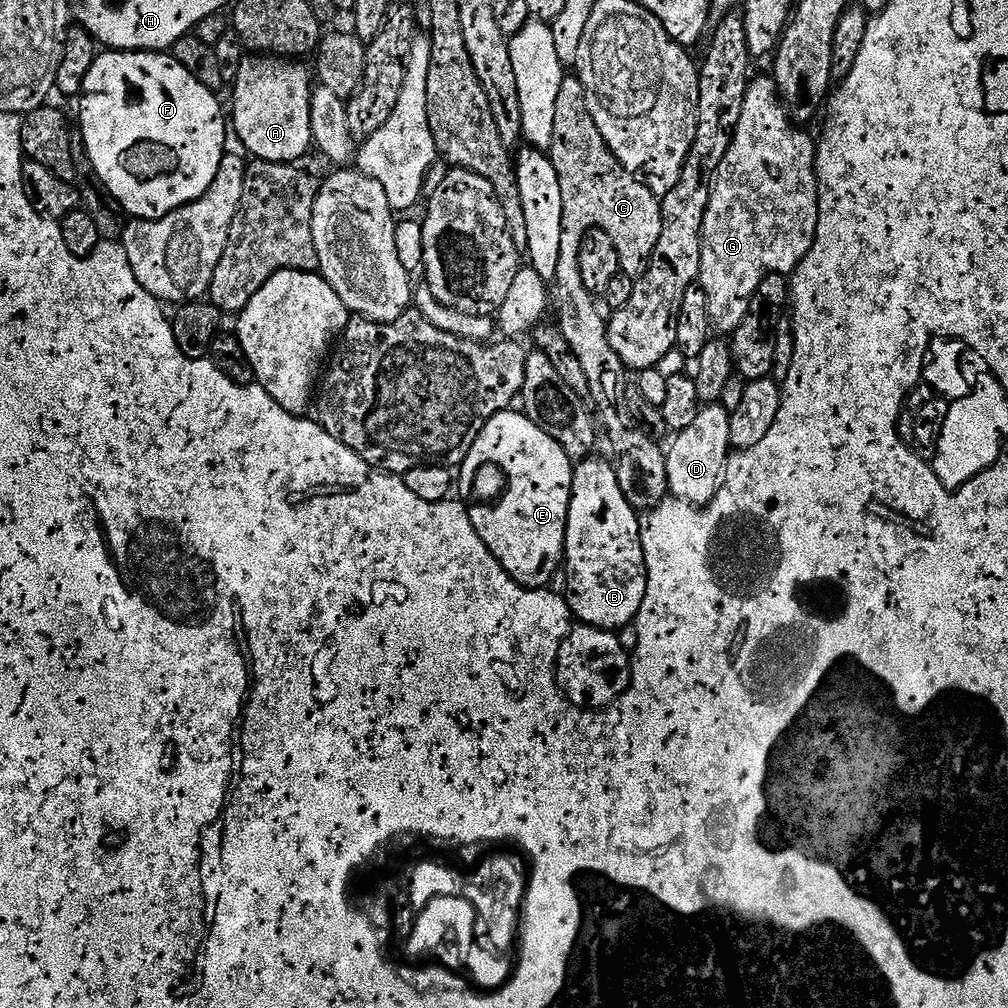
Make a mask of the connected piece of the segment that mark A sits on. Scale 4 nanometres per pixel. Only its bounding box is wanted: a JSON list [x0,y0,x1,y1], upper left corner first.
[230,54,314,164]

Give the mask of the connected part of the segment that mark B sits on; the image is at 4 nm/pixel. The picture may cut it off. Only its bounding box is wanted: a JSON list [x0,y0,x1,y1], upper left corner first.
[564,458,648,630]

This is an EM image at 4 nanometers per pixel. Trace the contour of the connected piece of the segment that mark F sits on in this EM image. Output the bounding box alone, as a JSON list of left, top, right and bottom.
[78,50,230,220]

